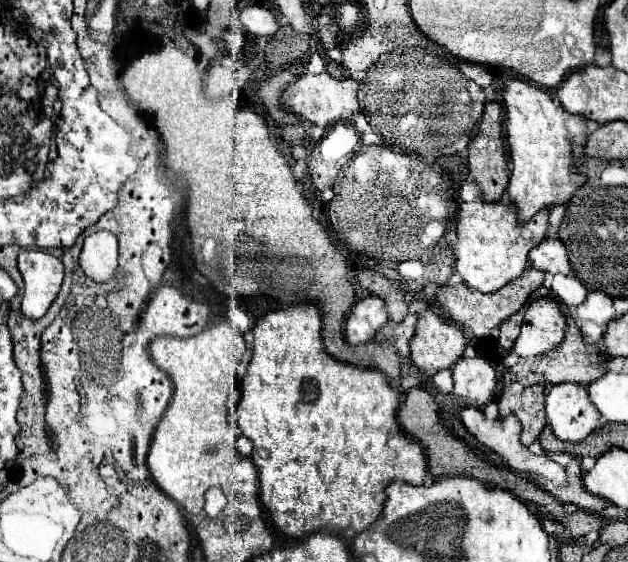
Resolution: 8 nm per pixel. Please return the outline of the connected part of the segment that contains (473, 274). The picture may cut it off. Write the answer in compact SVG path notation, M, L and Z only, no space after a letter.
M464 182L460 188L460 218L456 226L458 242L454 246L456 272L464 284L480 292L496 292L510 280L518 278L528 264L528 252L546 238L552 208L542 208L530 222L518 224L518 208L514 204L486 202L476 182Z

